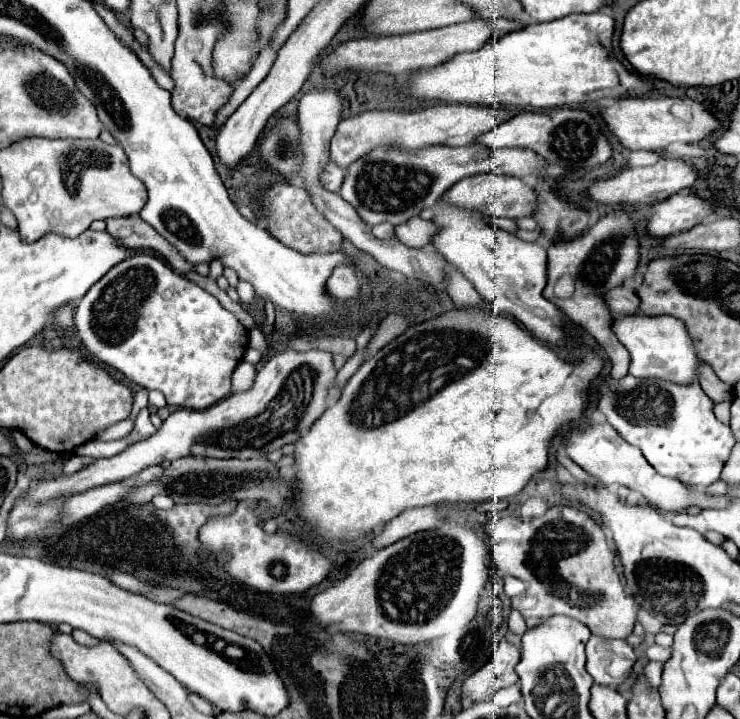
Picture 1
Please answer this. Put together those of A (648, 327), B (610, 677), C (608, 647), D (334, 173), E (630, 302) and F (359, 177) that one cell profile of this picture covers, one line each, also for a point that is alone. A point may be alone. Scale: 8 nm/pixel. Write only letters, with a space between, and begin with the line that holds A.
A
B C
D
E
F

